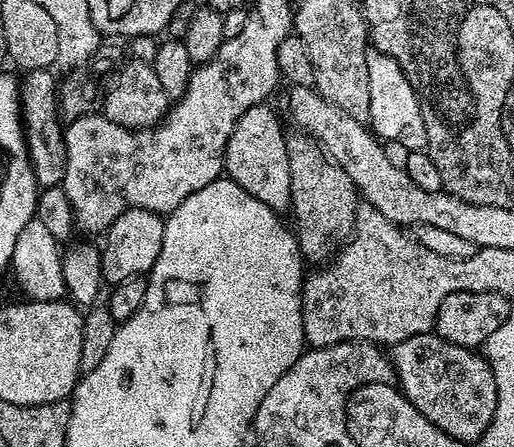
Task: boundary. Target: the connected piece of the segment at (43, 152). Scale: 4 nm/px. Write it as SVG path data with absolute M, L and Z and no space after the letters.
M51 69L30 70L20 82L22 125L25 129L28 158L35 172L37 185L43 189L63 183L66 160L64 126L59 116L58 80L52 73Z

